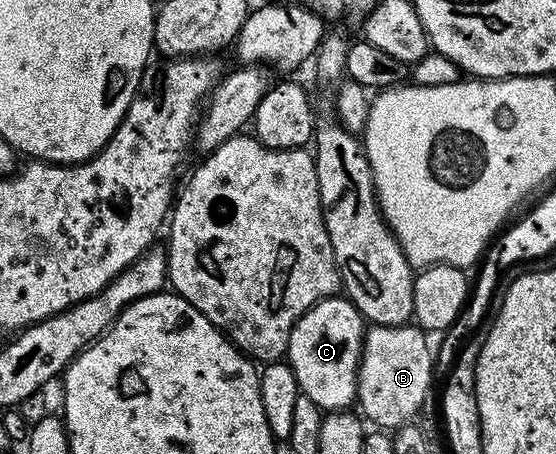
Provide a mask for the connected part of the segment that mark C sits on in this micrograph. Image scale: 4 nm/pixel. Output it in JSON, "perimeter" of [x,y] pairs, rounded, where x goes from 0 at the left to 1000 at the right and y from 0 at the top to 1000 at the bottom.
{"perimeter":[[[621,652],[583,656],[531,714],[520,742],[516,795],[531,819],[540,866],[567,881],[579,905],[613,907],[637,892],[658,729],[656,703]]]}

